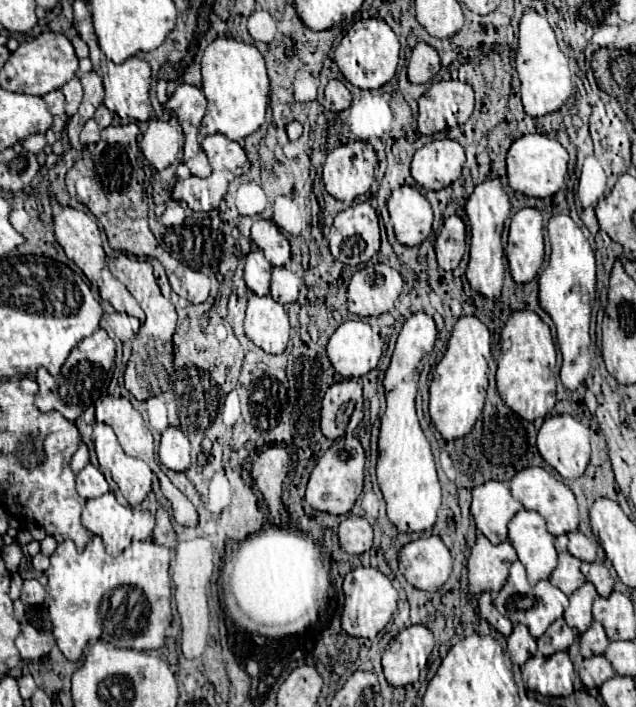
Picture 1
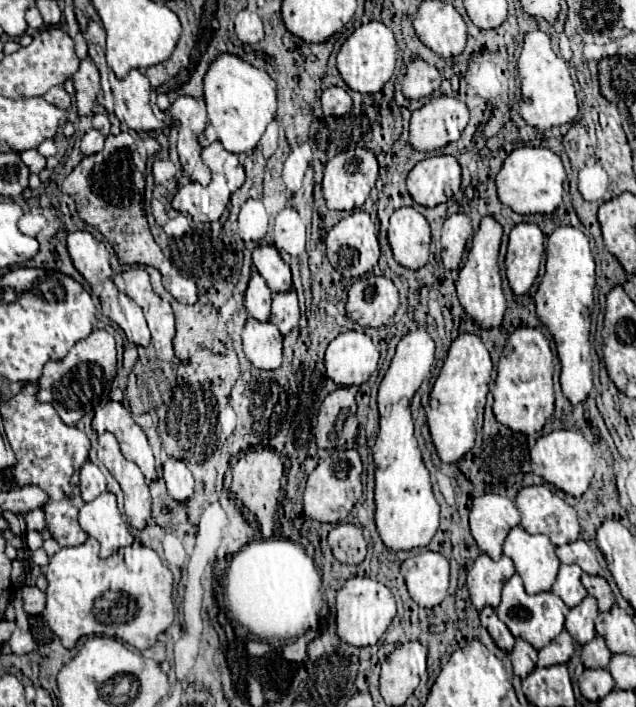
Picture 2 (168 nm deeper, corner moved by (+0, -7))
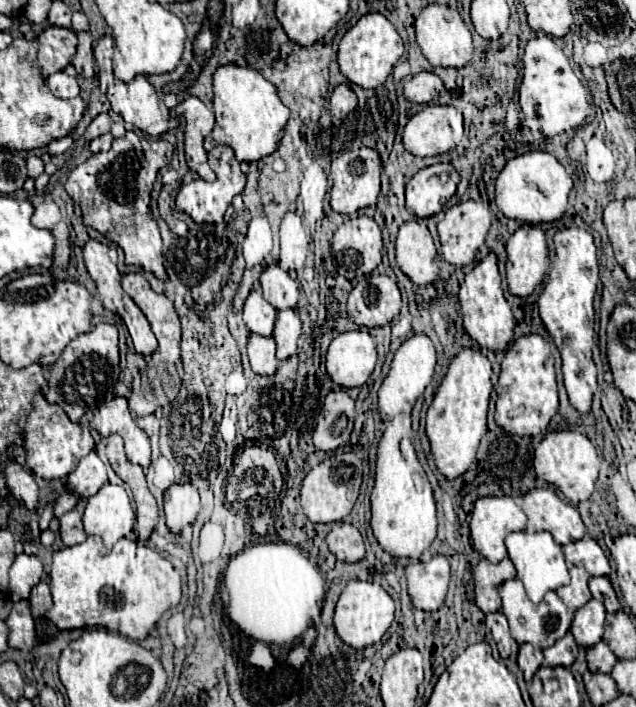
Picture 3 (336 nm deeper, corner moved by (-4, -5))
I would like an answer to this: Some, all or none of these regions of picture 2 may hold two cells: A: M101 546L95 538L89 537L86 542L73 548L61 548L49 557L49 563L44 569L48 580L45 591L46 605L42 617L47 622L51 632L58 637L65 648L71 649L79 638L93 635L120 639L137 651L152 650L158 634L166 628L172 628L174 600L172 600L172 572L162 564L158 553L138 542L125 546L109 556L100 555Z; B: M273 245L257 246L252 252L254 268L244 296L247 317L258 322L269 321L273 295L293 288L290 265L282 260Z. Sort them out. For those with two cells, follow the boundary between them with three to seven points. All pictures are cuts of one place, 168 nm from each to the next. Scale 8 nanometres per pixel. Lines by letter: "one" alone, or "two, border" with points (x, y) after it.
A: one
B: two, border (254, 268), (268, 286), (272, 295)

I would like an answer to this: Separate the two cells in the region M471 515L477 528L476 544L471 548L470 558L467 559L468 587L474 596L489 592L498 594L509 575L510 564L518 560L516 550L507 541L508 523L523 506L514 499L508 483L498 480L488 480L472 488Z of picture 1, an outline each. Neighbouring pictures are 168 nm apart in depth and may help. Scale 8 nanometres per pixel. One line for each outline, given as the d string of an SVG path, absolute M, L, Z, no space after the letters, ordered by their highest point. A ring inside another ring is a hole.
M488 480L472 488L471 515L477 530L493 545L507 540L508 523L523 506L514 499L508 483Z
M477 530L476 544L471 548L470 558L467 559L468 587L474 596L489 592L491 595L498 594L504 586L504 582L509 575L510 564L518 560L516 550L507 540L493 545L484 537L484 534Z

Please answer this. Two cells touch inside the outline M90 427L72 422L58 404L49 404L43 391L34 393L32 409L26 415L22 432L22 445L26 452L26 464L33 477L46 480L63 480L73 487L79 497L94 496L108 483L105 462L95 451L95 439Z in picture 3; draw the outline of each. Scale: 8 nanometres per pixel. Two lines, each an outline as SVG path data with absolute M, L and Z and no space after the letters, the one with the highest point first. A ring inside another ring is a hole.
M43 391L34 393L32 409L26 415L22 432L22 445L26 452L26 464L33 477L46 480L63 480L68 477L91 450L95 450L95 439L90 427L72 422L58 404L49 404Z
M91 450L79 460L78 466L68 474L67 482L79 497L94 496L104 484L108 483L105 462L95 450Z

